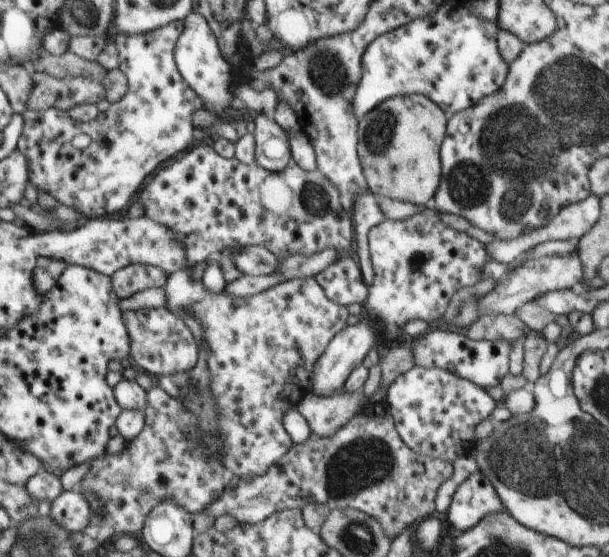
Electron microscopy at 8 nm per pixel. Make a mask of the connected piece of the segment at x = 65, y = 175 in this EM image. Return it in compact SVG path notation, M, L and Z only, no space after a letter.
M166 26L156 28L155 30L141 33L141 34L118 34L115 38L117 43L117 50L119 53L119 67L126 75L127 80L129 81L128 91L125 93L125 96L120 99L120 101L114 102L108 110L105 112L100 112L97 115L96 119L93 119L89 122L81 122L75 120L68 112L64 110L59 110L56 108L50 108L42 111L32 111L26 110L23 114L23 130L20 136L20 139L17 141L17 150L25 155L29 161L29 181L38 190L49 193L57 199L60 204L65 205L69 208L74 208L77 210L82 217L86 218L106 218L106 215L114 215L114 213L120 213L122 209L128 207L128 203L134 199L134 195L138 193L138 189L142 187L144 179L148 175L152 175L160 163L180 155L182 151L190 149L194 143L194 138L197 137L197 131L193 124L192 114L197 109L204 109L203 103L200 101L196 92L185 82L185 79L182 77L182 74L178 71L176 62L175 62L175 45L179 35L178 29L168 29Z

